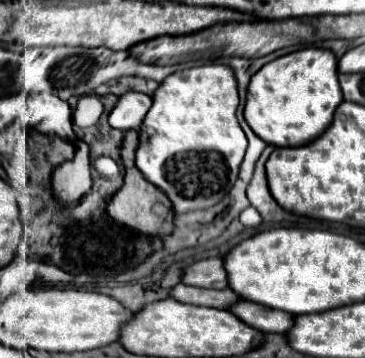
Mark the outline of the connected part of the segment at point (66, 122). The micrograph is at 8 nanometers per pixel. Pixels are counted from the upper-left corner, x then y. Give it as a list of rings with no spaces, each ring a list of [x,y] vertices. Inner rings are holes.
[[[37,93],[27,99],[31,125],[43,135],[57,135],[65,141],[75,141],[69,103],[53,93]]]

